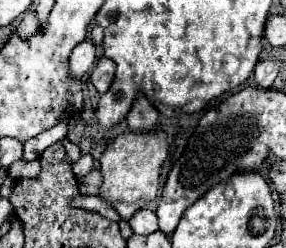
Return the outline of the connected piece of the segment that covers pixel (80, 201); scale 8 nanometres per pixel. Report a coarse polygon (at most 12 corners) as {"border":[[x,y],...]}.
{"border":[[80,196],[71,201],[118,222],[119,214],[100,196]]}

